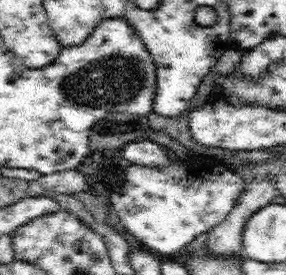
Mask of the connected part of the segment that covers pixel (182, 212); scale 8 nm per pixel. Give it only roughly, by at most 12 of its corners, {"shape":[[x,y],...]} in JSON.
{"shape":[[191,149],[131,164],[110,203],[126,235],[179,258],[247,185]]}

